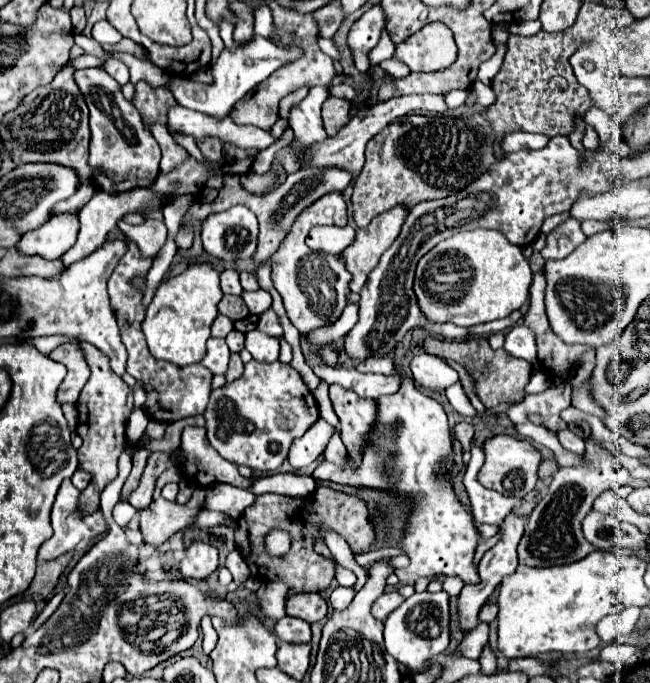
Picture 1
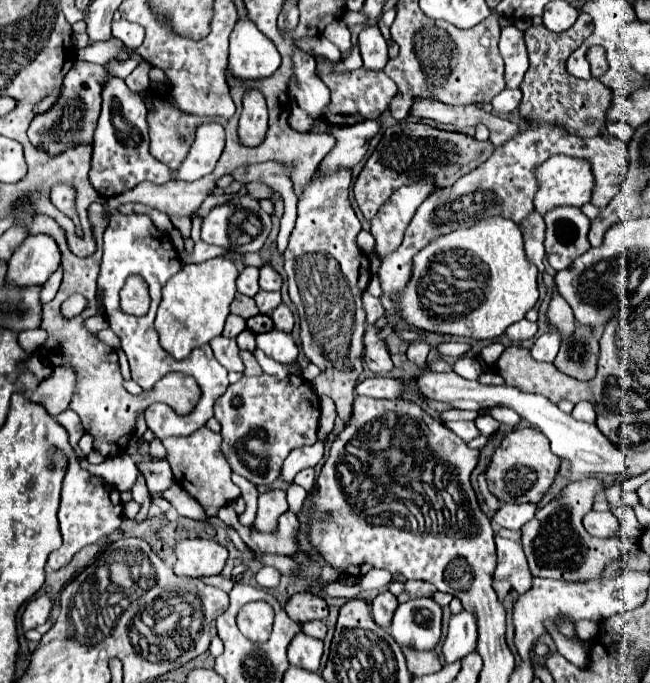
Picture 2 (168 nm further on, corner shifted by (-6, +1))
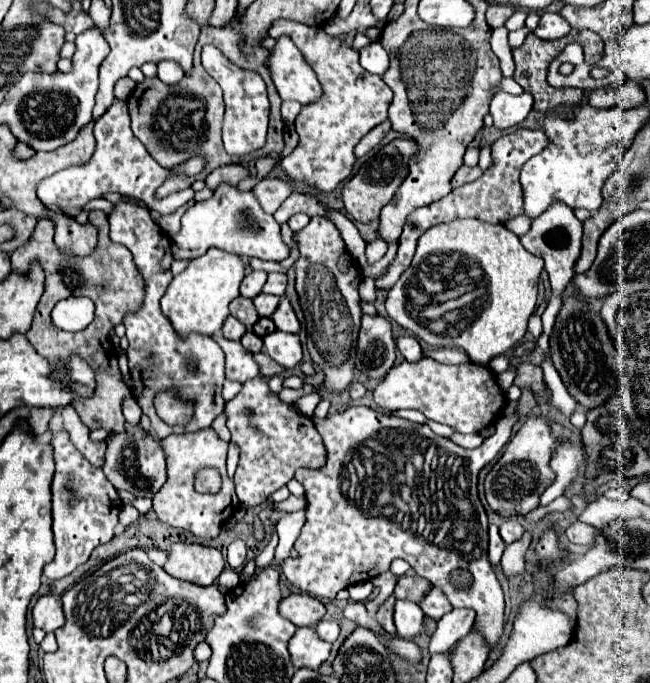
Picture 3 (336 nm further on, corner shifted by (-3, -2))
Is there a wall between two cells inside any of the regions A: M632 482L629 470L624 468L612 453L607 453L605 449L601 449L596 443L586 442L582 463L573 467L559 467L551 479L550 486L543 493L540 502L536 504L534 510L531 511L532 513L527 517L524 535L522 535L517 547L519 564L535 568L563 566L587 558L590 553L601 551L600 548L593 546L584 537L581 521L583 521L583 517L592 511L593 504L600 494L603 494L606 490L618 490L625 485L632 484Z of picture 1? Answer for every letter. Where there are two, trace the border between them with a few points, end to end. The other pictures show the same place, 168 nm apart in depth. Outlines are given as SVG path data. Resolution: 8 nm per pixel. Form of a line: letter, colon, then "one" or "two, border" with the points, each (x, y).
A: one

